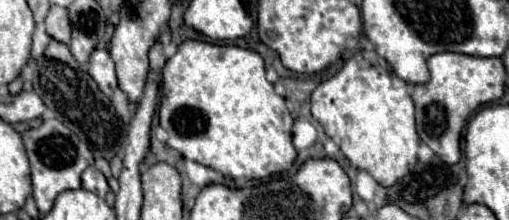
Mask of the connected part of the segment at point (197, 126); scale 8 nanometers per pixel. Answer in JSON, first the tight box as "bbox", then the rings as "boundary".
{"bbox":[159,40,297,180],"boundary":[[[187,40],[183,42],[179,48],[177,48],[177,54],[173,58],[169,58],[163,66],[163,96],[161,96],[161,106],[159,106],[159,124],[161,128],[169,134],[169,148],[177,150],[183,158],[187,160],[193,160],[193,162],[199,162],[203,166],[209,166],[217,172],[221,172],[223,176],[231,176],[231,178],[247,178],[247,180],[263,180],[263,178],[269,178],[273,174],[279,174],[283,170],[289,170],[297,158],[297,150],[293,146],[293,132],[291,132],[291,126],[293,126],[293,116],[291,112],[287,110],[287,102],[283,96],[279,96],[275,90],[273,90],[273,84],[267,82],[265,78],[265,66],[263,66],[263,58],[253,52],[253,50],[245,50],[245,48],[239,48],[239,46],[217,46],[217,44],[209,44],[209,42],[197,42],[197,40]]]}

